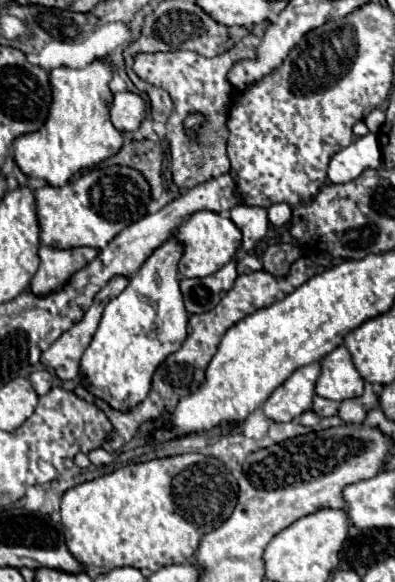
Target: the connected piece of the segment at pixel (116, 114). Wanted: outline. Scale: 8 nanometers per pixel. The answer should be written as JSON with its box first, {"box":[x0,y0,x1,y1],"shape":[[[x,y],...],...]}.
{"box":[110,92,144,132],"shape":[[[116,92],[110,108],[110,120],[116,130],[134,132],[144,118],[144,100],[132,92]]]}

